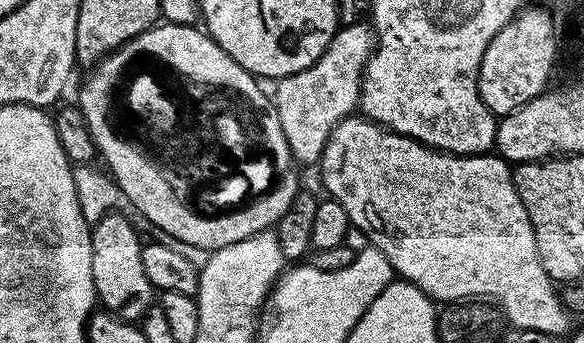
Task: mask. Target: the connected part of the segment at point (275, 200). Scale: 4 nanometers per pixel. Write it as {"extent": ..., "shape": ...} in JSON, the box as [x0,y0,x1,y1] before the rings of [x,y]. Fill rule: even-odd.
{"extent":[76,22,300,252],"shape":[[[163,22],[163,23],[162,23],[162,24],[161,24],[161,25],[155,25],[155,26],[153,26],[153,27],[151,27],[151,28],[150,28],[150,30],[149,30],[149,31],[142,31],[142,32],[141,32],[141,33],[139,33],[139,35],[137,35],[137,36],[136,36],[136,37],[135,37],[135,38],[134,38],[134,39],[129,39],[129,40],[128,40],[128,41],[127,41],[127,42],[126,42],[126,43],[125,43],[125,45],[124,45],[124,46],[123,46],[123,47],[120,47],[120,48],[118,48],[118,50],[116,50],[116,51],[113,51],[113,52],[112,52],[112,53],[111,53],[111,54],[110,54],[110,55],[107,55],[107,56],[105,56],[105,58],[103,58],[103,59],[102,59],[102,60],[101,60],[101,62],[99,62],[99,63],[98,63],[98,64],[97,64],[97,66],[95,66],[95,67],[94,67],[94,68],[93,68],[93,70],[91,70],[91,71],[90,71],[90,72],[89,72],[89,74],[87,74],[87,75],[90,75],[90,76],[88,76],[88,77],[87,77],[87,79],[86,79],[86,84],[84,84],[84,85],[83,85],[83,87],[82,87],[82,92],[80,92],[80,93],[79,93],[79,95],[78,95],[78,99],[76,99],[76,103],[77,103],[77,106],[79,106],[79,107],[81,107],[81,109],[82,109],[82,112],[83,112],[83,113],[84,113],[84,117],[85,117],[85,118],[86,118],[86,124],[87,124],[87,125],[88,125],[88,129],[89,129],[89,130],[90,130],[90,132],[91,132],[91,133],[92,133],[92,137],[93,137],[93,138],[94,138],[94,146],[95,146],[95,148],[96,148],[96,151],[97,151],[97,154],[98,154],[98,155],[99,155],[99,156],[101,156],[101,155],[103,155],[103,157],[104,157],[104,158],[106,158],[106,163],[107,163],[107,164],[106,164],[106,163],[105,163],[105,166],[106,166],[106,167],[107,167],[107,168],[108,168],[108,171],[109,171],[109,174],[111,174],[111,175],[113,175],[113,176],[114,176],[114,179],[115,179],[115,181],[117,181],[117,183],[118,183],[118,187],[119,187],[119,189],[121,189],[121,190],[122,190],[122,191],[123,191],[123,192],[124,192],[124,194],[125,194],[125,195],[127,195],[127,197],[128,197],[128,198],[130,198],[130,200],[131,200],[131,201],[132,201],[132,205],[136,205],[136,209],[137,209],[137,210],[138,210],[138,211],[139,211],[139,212],[140,212],[140,213],[144,213],[144,217],[148,217],[148,221],[152,221],[152,225],[160,225],[160,229],[164,229],[164,233],[172,233],[172,237],[176,237],[176,241],[184,241],[184,242],[185,242],[185,243],[187,243],[187,245],[200,245],[200,249],[204,249],[204,250],[205,250],[205,251],[209,251],[209,252],[212,252],[212,251],[219,251],[219,250],[220,250],[220,249],[224,249],[224,248],[225,248],[225,247],[227,247],[227,246],[228,246],[228,245],[236,245],[236,241],[244,241],[244,240],[245,240],[245,239],[247,239],[247,238],[248,238],[248,237],[252,237],[252,236],[253,236],[253,235],[259,235],[259,234],[260,234],[260,232],[262,232],[262,231],[265,231],[265,230],[267,230],[267,229],[270,229],[270,228],[273,228],[273,227],[274,227],[274,226],[275,226],[275,224],[277,224],[277,221],[278,221],[278,219],[279,219],[279,218],[280,218],[280,216],[281,216],[281,215],[282,215],[282,214],[284,214],[284,212],[286,212],[286,210],[287,210],[287,209],[288,209],[288,205],[292,205],[292,201],[293,201],[293,200],[294,200],[294,197],[295,197],[295,195],[297,195],[297,194],[298,194],[298,192],[299,192],[299,190],[300,190],[300,184],[298,184],[298,175],[297,175],[297,173],[296,173],[296,172],[294,172],[294,167],[295,167],[295,168],[296,168],[296,160],[295,160],[295,158],[294,158],[294,156],[293,156],[293,155],[291,155],[291,154],[290,154],[290,146],[289,146],[289,145],[288,145],[288,141],[287,141],[287,140],[286,140],[286,138],[285,138],[285,137],[284,137],[284,133],[283,133],[283,132],[282,132],[282,126],[281,126],[281,125],[280,125],[280,121],[279,121],[279,120],[278,120],[278,110],[276,110],[276,108],[274,108],[274,100],[273,100],[273,98],[271,98],[271,96],[270,96],[270,95],[269,95],[269,94],[267,94],[267,92],[266,92],[266,95],[265,95],[265,93],[264,93],[264,92],[262,92],[262,87],[263,87],[263,84],[262,84],[262,83],[261,83],[261,82],[259,82],[259,80],[258,80],[258,79],[257,79],[257,78],[255,78],[255,76],[253,76],[253,75],[250,75],[250,74],[248,74],[248,72],[247,72],[247,71],[245,71],[245,69],[243,69],[243,68],[242,68],[242,67],[241,67],[241,65],[239,65],[239,64],[238,64],[238,63],[237,63],[237,62],[236,62],[236,61],[232,61],[232,57],[228,57],[228,53],[224,53],[224,49],[220,49],[220,45],[216,45],[216,41],[215,41],[215,40],[214,40],[214,39],[212,39],[212,38],[210,38],[210,36],[209,36],[209,35],[207,35],[207,34],[206,34],[206,32],[205,32],[205,30],[202,30],[202,29],[199,29],[199,28],[198,28],[198,27],[197,27],[197,26],[194,26],[194,25],[191,25],[191,26],[189,26],[189,27],[182,27],[182,26],[181,26],[181,25],[179,25],[179,24],[178,24],[178,23],[167,23],[167,22]],[[161,87],[162,87],[162,107],[158,107],[158,108],[154,108],[154,107],[150,107],[150,106],[152,106],[152,105],[153,105],[153,103],[154,103],[154,95],[153,95],[153,91],[158,91],[158,90],[160,90],[160,89],[161,89]],[[146,115],[147,115],[147,117],[148,117],[148,118],[150,118],[150,119],[154,119],[154,118],[158,118],[158,119],[162,119],[162,139],[158,139],[158,140],[154,140],[154,139],[150,139],[150,140],[146,140],[146,139],[141,139],[141,137],[140,137],[140,136],[138,136],[138,135],[137,135],[137,131],[138,131],[138,126],[140,126],[140,125],[141,125],[141,123],[142,123],[142,122],[144,122],[144,121],[145,121],[145,119],[146,119]]]}

